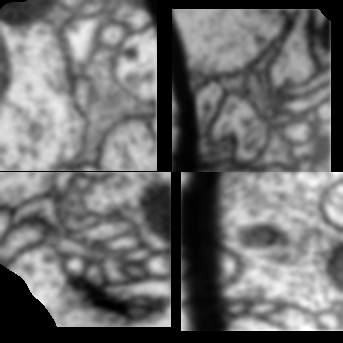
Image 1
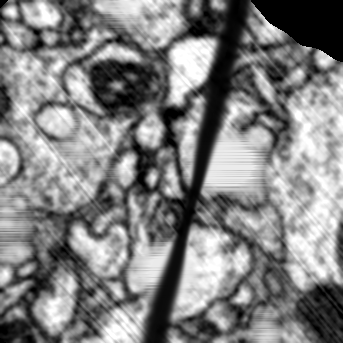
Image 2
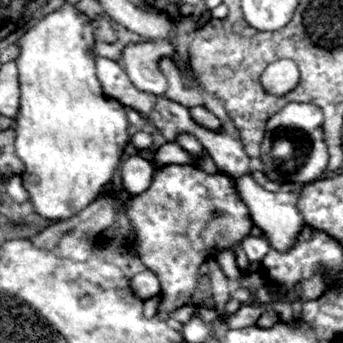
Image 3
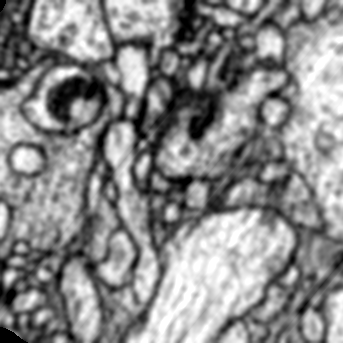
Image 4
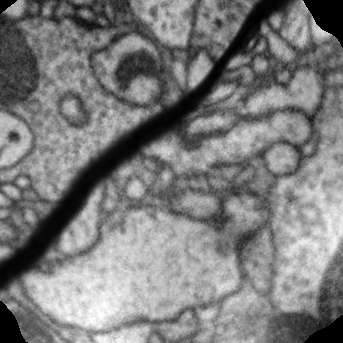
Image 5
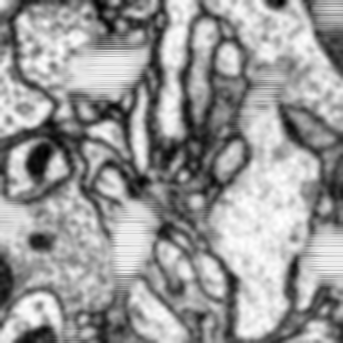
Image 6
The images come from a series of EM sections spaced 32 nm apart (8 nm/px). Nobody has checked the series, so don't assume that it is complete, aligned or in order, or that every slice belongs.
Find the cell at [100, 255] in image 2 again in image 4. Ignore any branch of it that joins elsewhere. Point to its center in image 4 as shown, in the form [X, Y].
[114, 271]

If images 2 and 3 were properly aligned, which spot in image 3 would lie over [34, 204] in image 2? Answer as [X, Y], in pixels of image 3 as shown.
[211, 25]

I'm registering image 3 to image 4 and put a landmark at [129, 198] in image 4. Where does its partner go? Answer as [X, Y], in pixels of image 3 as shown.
[182, 122]

